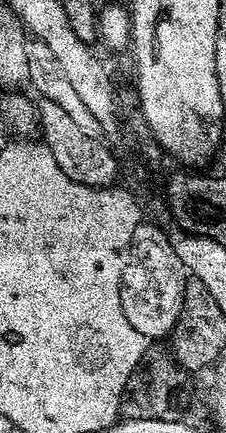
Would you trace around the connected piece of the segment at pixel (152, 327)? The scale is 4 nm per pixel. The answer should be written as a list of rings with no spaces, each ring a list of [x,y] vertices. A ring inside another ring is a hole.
[[[143,220],[138,224],[135,236],[131,236],[121,277],[123,316],[131,320],[131,328],[135,328],[135,332],[143,332],[147,340],[168,339],[183,308],[186,277],[187,271],[183,260],[175,256],[175,248],[171,248],[168,233],[164,229],[161,231],[159,227],[152,226],[149,220]]]

